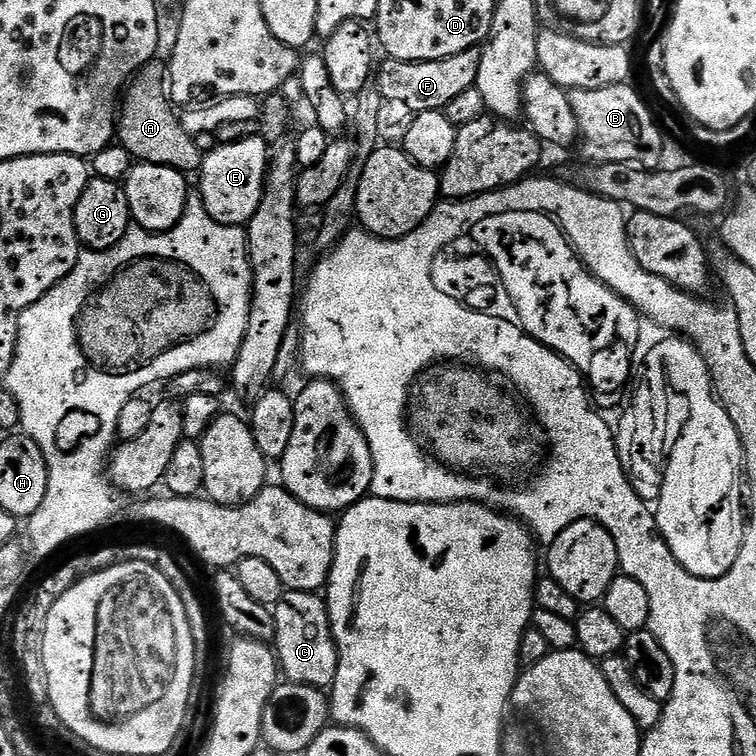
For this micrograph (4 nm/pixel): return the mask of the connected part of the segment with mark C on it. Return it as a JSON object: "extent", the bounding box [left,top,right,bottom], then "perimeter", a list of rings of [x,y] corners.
{"extent":[272,590,340,690],"perimeter":[[[286,590],[272,608],[274,618],[274,651],[279,671],[289,684],[301,684],[321,690],[331,689],[340,652],[332,637],[328,602],[320,592]]]}

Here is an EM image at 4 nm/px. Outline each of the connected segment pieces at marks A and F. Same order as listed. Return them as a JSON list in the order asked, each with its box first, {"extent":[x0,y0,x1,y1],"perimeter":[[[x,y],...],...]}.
[{"extent":[116,62,205,174],"perimeter":[[[153,62],[141,68],[132,77],[119,101],[116,122],[118,142],[131,154],[133,161],[154,166],[170,166],[185,174],[195,173],[199,169],[205,153],[195,144],[193,133],[184,129],[185,121],[180,121],[175,111],[177,109],[166,87],[165,65]]]},{"extent":[374,49,481,113],"perimeter":[[[481,49],[462,50],[462,54],[450,54],[450,58],[437,60],[394,60],[385,59],[385,64],[379,65],[374,76],[374,86],[380,92],[381,101],[401,104],[409,108],[409,113],[442,112],[458,94],[466,94],[476,86],[478,66],[480,65]]]}]

